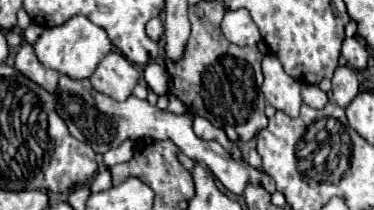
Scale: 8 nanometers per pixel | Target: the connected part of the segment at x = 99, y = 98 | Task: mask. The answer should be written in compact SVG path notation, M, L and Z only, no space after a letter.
M60 76L58 90L56 90L56 112L66 122L70 134L88 144L94 152L104 154L110 148L120 146L124 140L140 140L140 138L154 138L154 140L172 140L188 158L204 162L210 172L234 194L242 194L248 184L264 186L268 192L276 190L274 180L260 168L250 166L244 158L234 158L226 148L222 148L216 140L202 140L192 130L192 120L188 114L172 114L168 110L160 110L158 106L150 106L148 100L140 100L130 94L124 102L118 102L106 94L96 92L86 78L74 80L70 76Z

